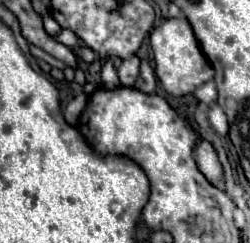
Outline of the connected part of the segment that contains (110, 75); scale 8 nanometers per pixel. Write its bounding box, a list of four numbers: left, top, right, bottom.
[101,58,119,88]

